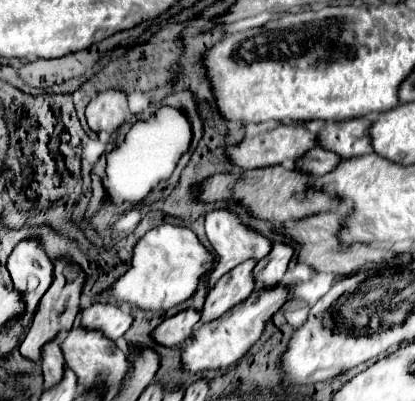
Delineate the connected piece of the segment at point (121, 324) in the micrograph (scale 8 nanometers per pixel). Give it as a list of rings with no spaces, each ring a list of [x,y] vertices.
[[[95,303],[83,309],[81,325],[85,329],[99,329],[111,341],[117,341],[131,327],[133,315],[115,303]]]

